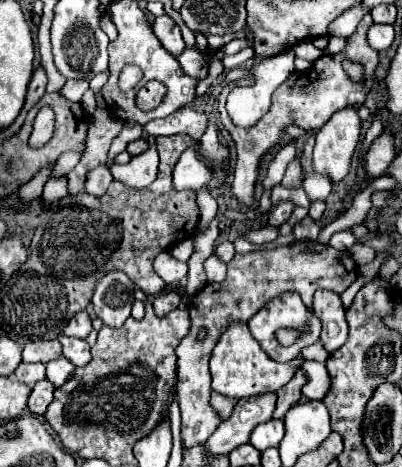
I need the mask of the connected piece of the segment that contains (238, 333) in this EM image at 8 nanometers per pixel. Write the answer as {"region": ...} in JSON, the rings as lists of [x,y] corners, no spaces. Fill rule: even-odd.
{"region":[[[242,321],[228,325],[228,329],[220,335],[220,339],[210,355],[212,389],[222,395],[236,397],[236,399],[260,395],[266,391],[278,391],[282,385],[288,383],[288,379],[292,379],[292,375],[294,375],[294,371],[298,371],[298,367],[300,367],[300,359],[294,359],[290,363],[272,361],[260,349],[260,345],[256,345],[256,339],[252,337],[248,325]]]}

